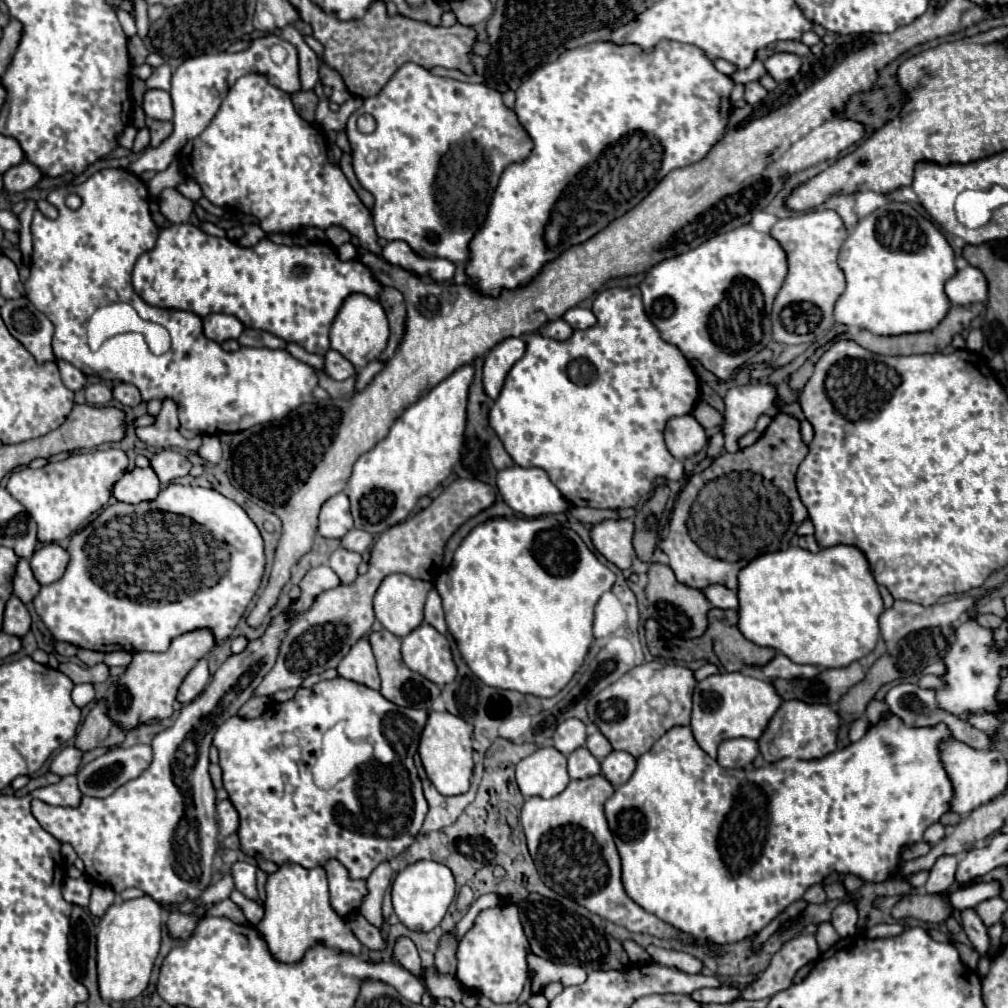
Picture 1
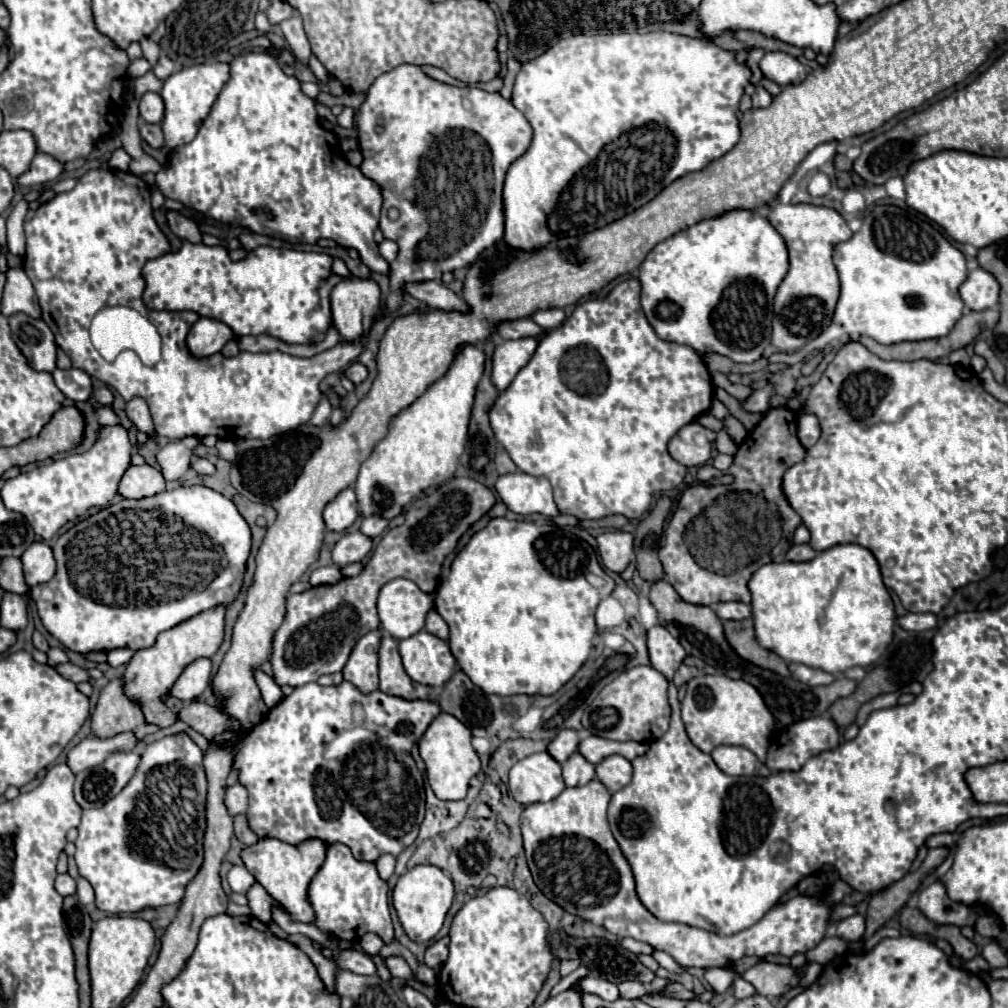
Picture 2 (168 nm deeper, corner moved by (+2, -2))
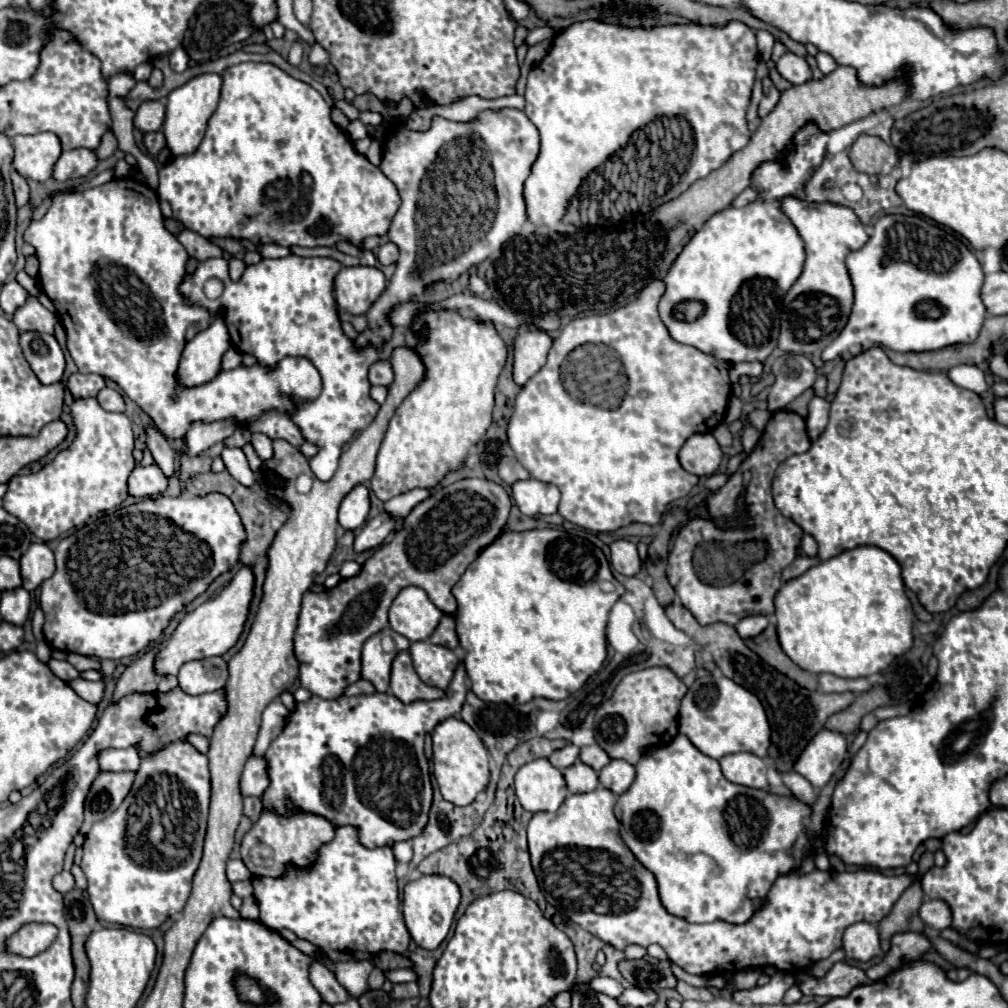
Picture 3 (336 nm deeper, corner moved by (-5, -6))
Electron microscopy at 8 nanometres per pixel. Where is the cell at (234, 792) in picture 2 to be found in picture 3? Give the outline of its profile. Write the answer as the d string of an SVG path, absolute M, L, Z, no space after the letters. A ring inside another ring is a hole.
M250 756L244 764L240 790L244 796L262 796L268 788L268 762L264 756Z

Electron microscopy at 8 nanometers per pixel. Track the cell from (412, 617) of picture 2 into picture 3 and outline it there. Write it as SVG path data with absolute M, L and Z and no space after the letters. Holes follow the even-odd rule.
M404 588L390 606L390 628L410 642L428 640L438 626L442 612L432 604L422 588Z

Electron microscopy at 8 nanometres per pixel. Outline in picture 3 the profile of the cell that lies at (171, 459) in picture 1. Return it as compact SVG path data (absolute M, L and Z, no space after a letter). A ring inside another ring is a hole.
M198 420L186 432L188 454L198 456L202 450L206 450L206 448L214 446L216 442L228 438L238 426L240 424L236 420L218 420L218 422L212 422L212 424L204 424L204 422Z

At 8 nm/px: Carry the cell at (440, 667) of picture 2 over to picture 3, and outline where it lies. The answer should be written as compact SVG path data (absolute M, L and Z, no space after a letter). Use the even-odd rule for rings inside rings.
M428 640L414 642L410 646L410 656L414 662L414 670L422 682L436 688L446 688L454 676L458 666L458 658L452 650L444 646L436 646Z

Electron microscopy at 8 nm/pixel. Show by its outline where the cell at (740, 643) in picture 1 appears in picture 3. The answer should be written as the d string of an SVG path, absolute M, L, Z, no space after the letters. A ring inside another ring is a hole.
M774 620L770 622L770 626L756 638L746 640L748 648L752 648L764 662L768 662L772 668L776 668L778 672L784 672L790 680L796 680L796 684L800 684L802 688L808 690L818 690L818 678L806 670L802 670L798 664L794 664L784 650L780 648L778 642L778 634L776 634L776 624Z

